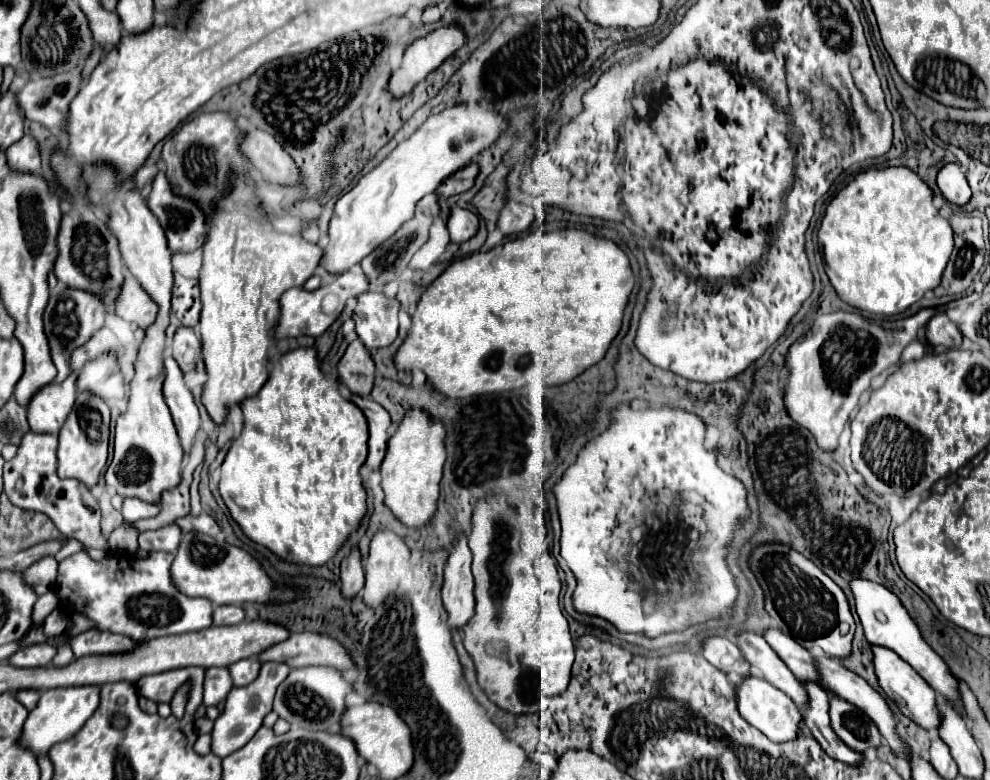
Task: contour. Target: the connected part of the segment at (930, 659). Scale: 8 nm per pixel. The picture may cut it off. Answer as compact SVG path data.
M853 578L849 582L849 588L855 596L855 612L863 624L865 638L875 646L885 646L885 648L891 648L893 652L897 652L905 662L909 662L917 670L917 674L921 674L929 682L929 686L937 694L941 694L951 704L959 704L957 680L953 680L953 676L951 676L947 664L941 660L941 656L937 656L933 652L933 648L929 648L929 644L925 644L925 640L919 634L917 624L907 614L901 600L893 592L889 592L885 586L873 582L873 580L865 580L865 578Z

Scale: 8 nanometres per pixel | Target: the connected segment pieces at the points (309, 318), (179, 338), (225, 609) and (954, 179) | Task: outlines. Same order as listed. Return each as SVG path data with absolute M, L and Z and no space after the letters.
M353 272L339 274L337 278L333 278L331 282L325 282L315 292L299 290L299 288L287 290L279 300L281 308L279 308L279 320L273 328L273 338L281 340L281 338L297 338L297 336L321 336L333 324L333 320L341 314L347 298L359 296L367 290L369 290L369 282L365 274L353 274Z
M181 326L173 338L173 358L177 360L183 374L195 370L195 364L201 356L201 342L193 328Z
M217 606L213 612L215 626L233 626L245 620L245 610L241 606Z
M945 164L937 174L937 186L941 194L957 206L963 206L971 198L971 188L957 164Z

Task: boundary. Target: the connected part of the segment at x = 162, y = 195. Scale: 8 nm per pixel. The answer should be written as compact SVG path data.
M159 172L153 180L153 190L151 190L151 196L149 196L149 210L155 214L155 218L159 220L159 224L163 226L165 230L165 236L169 240L169 248L173 252L193 252L195 248L199 248L203 242L205 242L205 234L207 234L207 212L199 206L197 200L193 198L183 198L183 196L177 196L173 194L167 178L163 172Z

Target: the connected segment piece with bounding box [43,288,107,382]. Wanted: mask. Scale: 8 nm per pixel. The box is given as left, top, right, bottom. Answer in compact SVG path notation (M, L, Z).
M65 288L63 294L57 294L53 298L49 298L45 314L43 314L43 322L45 322L45 334L51 346L51 358L57 366L57 378L55 382L63 382L71 368L69 368L69 356L75 348L79 348L81 344L85 344L93 332L97 332L103 322L105 322L105 314L107 314L107 306L103 302L101 296L85 292L85 290L73 290L73 288Z

